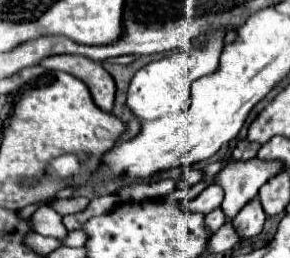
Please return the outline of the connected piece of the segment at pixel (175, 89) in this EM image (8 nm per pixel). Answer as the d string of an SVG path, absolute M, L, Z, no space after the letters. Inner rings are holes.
M215 32L211 34L211 44L207 44L203 50L195 48L195 50L185 50L179 54L171 54L167 58L155 60L151 64L147 64L145 68L141 68L127 90L127 106L133 112L133 116L137 116L141 122L143 120L155 120L163 114L167 114L171 110L173 104L177 102L187 102L189 100L189 90L191 84L207 74L213 74L219 66L219 56L223 50L223 32Z

